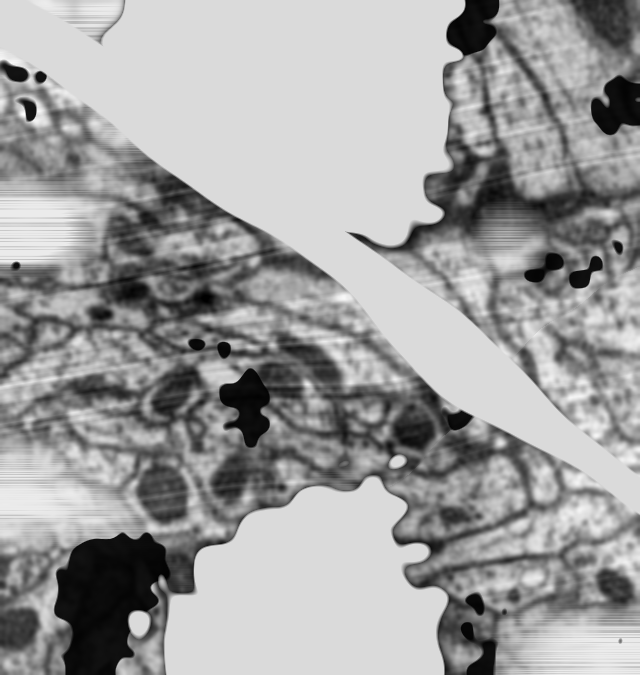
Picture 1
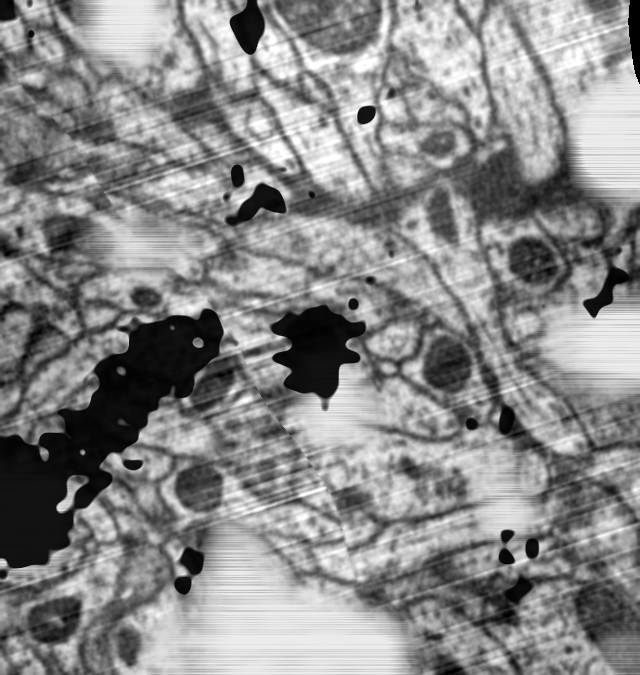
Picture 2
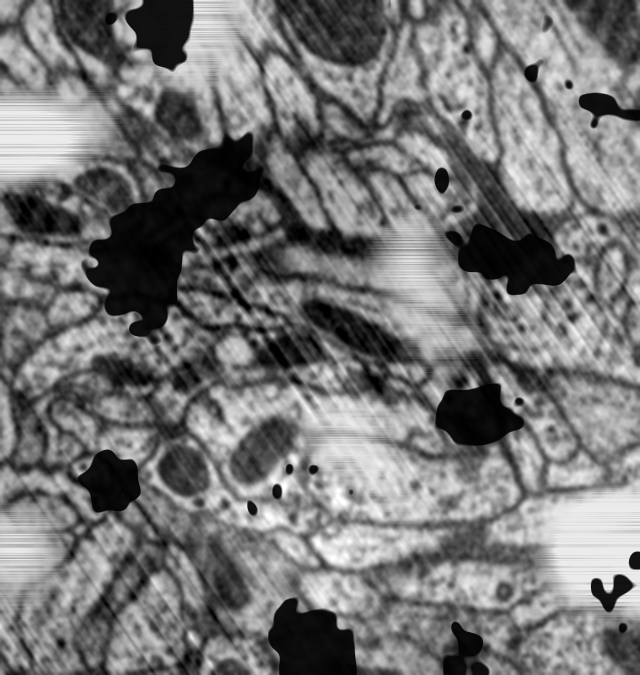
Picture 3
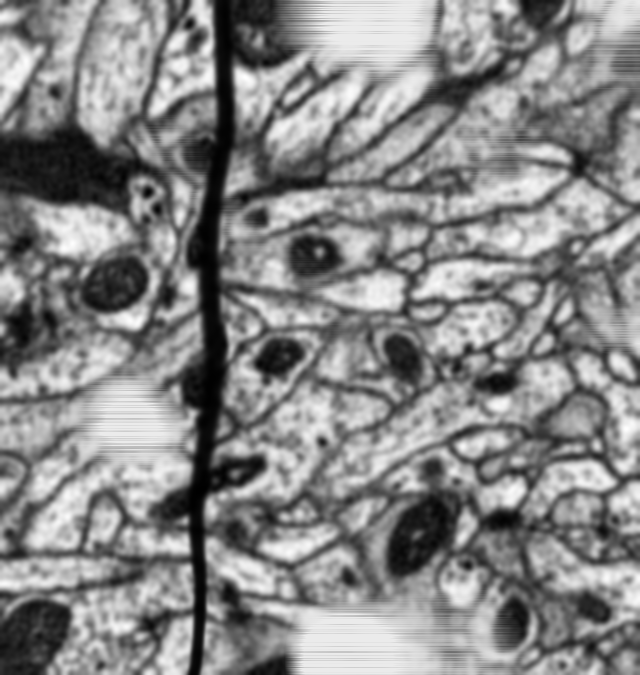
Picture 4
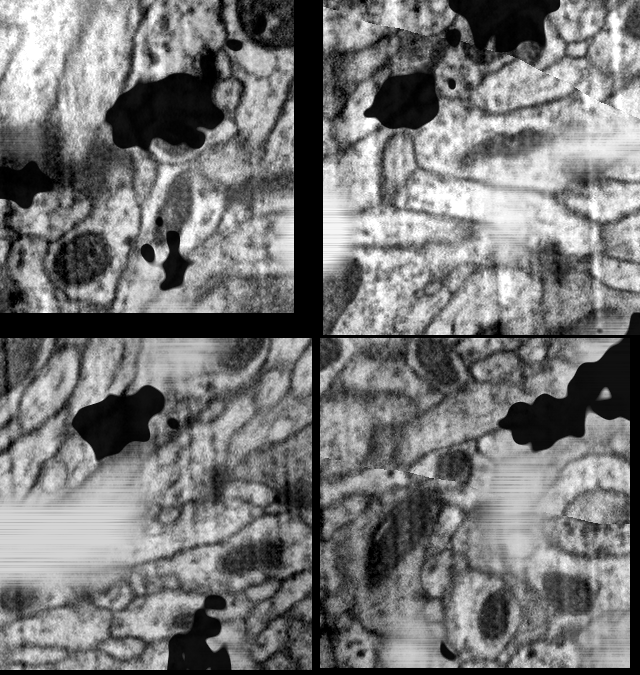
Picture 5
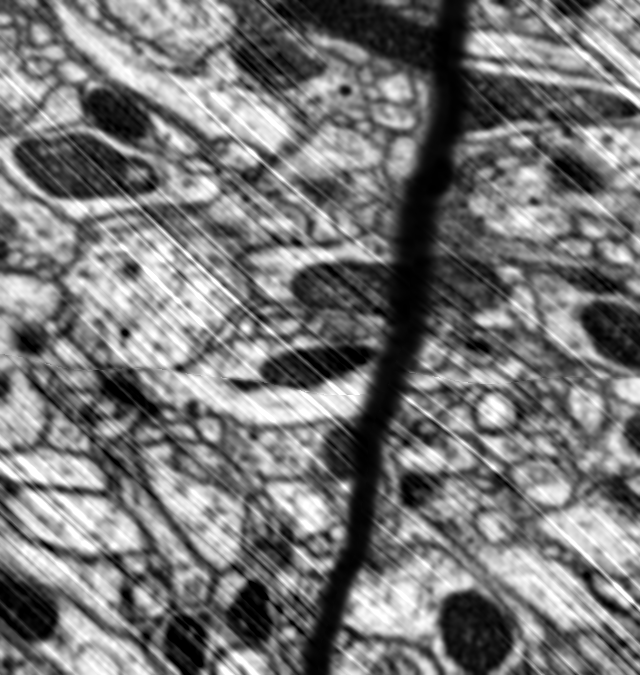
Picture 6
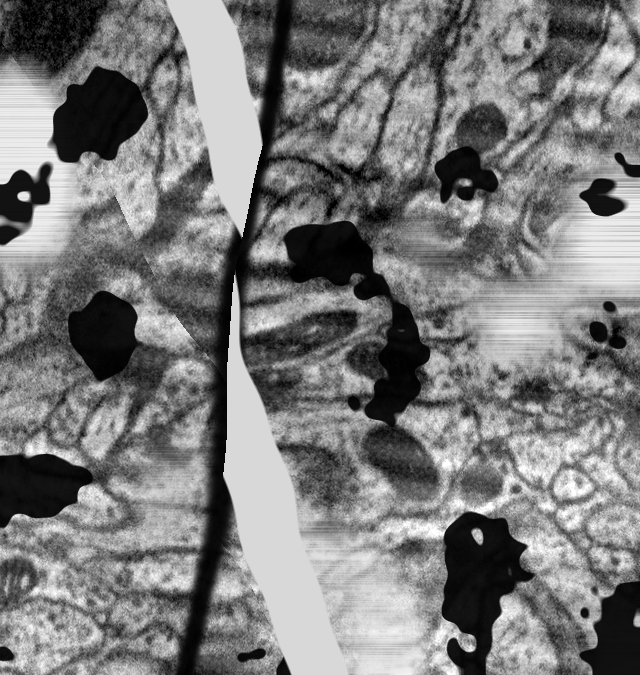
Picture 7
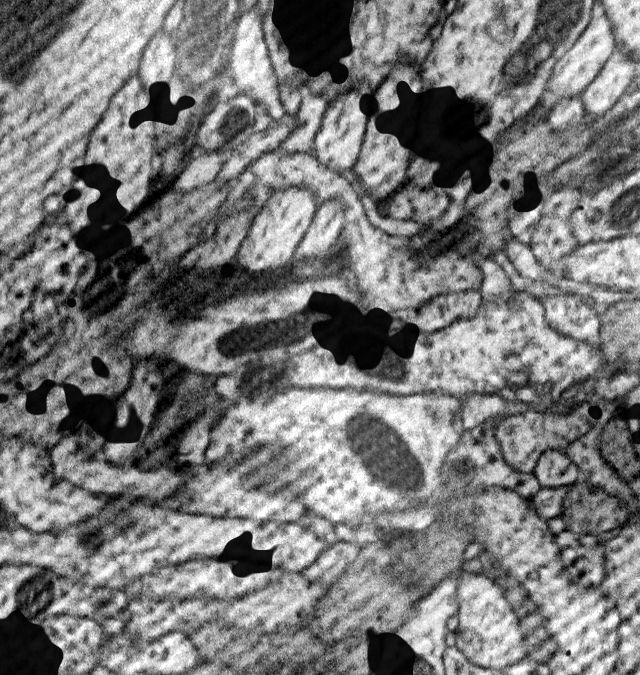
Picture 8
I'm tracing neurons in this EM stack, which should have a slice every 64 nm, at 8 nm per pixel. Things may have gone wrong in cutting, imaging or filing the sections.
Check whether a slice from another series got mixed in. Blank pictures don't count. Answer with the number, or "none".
6

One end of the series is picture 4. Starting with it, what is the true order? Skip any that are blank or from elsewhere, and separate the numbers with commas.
4, 5, 2, 1, 3, 7, 8

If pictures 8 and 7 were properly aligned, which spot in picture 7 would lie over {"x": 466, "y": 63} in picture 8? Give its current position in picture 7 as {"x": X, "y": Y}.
{"x": 483, "y": 75}

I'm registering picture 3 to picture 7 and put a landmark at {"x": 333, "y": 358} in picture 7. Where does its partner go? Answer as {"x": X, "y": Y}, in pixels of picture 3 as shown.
{"x": 321, "y": 348}

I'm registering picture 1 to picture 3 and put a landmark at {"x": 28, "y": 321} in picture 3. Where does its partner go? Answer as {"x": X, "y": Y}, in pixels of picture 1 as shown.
{"x": 0, "y": 349}

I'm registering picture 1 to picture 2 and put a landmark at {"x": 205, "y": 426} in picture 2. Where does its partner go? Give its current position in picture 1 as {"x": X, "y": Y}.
{"x": 173, "y": 428}

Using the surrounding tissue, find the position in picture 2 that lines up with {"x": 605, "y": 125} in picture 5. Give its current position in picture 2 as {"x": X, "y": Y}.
{"x": 331, "y": 453}

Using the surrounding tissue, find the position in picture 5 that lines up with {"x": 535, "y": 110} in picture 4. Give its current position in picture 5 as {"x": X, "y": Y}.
{"x": 233, "y": 447}

